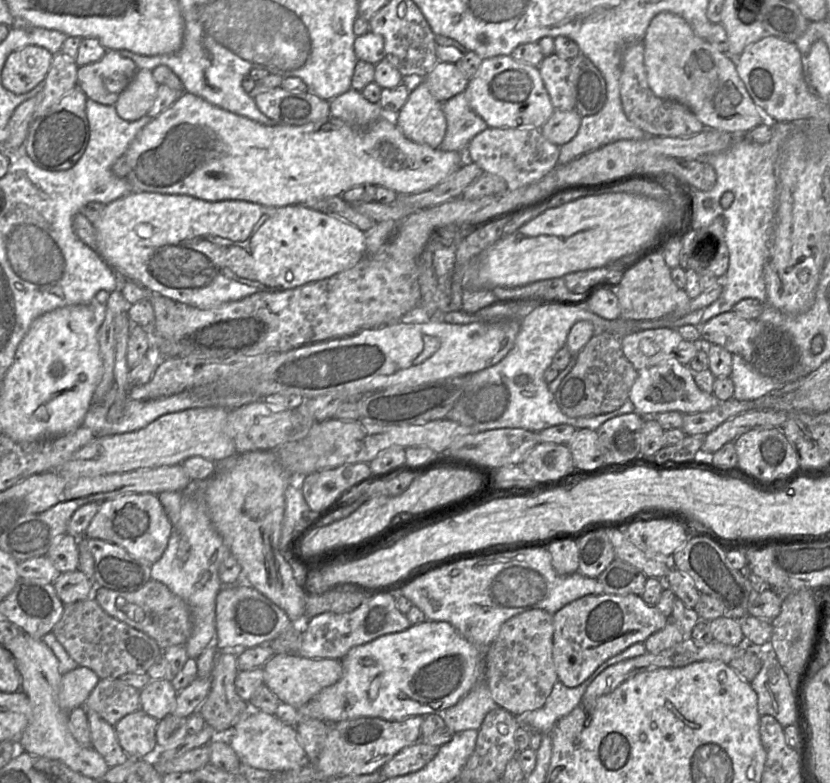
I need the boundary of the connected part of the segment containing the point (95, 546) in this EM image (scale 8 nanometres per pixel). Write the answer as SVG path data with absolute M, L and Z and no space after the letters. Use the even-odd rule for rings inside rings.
M87 539L94 559L94 584L119 592L134 592L151 579L151 565L132 557L122 547L100 539Z

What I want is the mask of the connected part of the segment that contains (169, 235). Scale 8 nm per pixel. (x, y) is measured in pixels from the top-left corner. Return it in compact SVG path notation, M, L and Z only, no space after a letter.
M134 191L106 204L101 218L92 224L97 233L96 252L118 276L140 284L148 292L157 293L200 309L211 309L227 302L238 301L259 291L288 290L310 282L323 280L353 267L366 256L366 242L363 231L304 205L275 207L242 200L206 201L183 194Z

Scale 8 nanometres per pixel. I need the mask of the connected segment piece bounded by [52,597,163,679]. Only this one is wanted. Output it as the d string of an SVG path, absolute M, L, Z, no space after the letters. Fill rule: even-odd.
M93 597L64 605L62 616L52 633L79 666L91 669L100 679L117 679L126 673L147 673L163 652L150 636L109 616Z

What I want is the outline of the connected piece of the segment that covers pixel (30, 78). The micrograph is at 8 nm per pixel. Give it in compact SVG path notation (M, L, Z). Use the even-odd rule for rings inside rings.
M35 45L13 51L1 71L2 86L16 95L29 92L44 82L52 58L49 51Z

